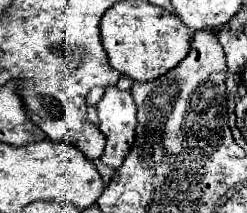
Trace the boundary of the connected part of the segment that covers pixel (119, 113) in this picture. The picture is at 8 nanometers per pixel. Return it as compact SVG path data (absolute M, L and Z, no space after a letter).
M106 87L96 109L100 117L100 131L106 137L106 147L100 161L112 169L120 169L136 135L136 103L130 91Z

